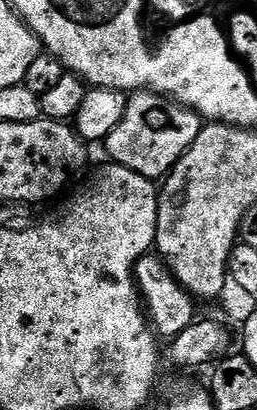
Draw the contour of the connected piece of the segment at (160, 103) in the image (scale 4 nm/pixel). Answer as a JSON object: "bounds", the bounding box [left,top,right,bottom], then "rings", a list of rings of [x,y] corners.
{"bounds":[103,91,203,179],"rings":[[[133,91],[128,94],[119,127],[115,127],[115,131],[105,137],[103,148],[109,152],[108,160],[112,164],[122,165],[127,167],[127,171],[135,171],[150,179],[161,179],[170,173],[179,158],[191,147],[191,143],[195,143],[195,135],[199,135],[202,124],[203,119],[194,109],[178,105],[176,101],[170,101],[160,93]]]}

